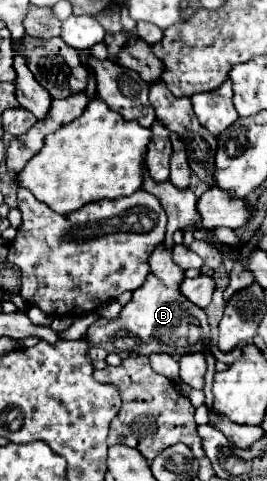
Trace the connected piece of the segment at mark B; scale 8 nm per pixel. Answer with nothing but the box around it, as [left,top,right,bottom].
[85,244,217,360]

